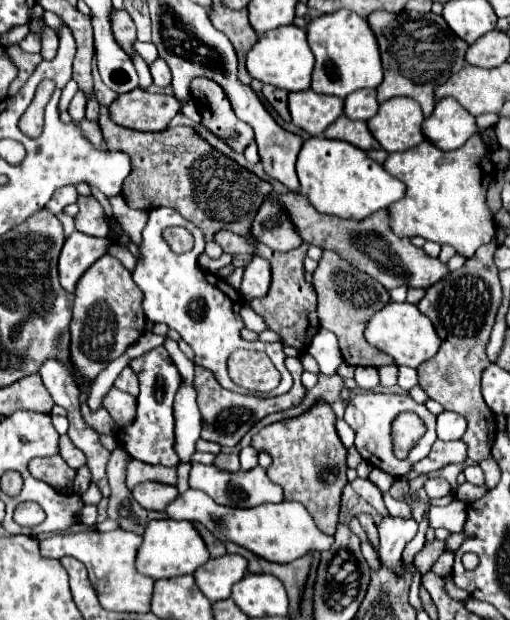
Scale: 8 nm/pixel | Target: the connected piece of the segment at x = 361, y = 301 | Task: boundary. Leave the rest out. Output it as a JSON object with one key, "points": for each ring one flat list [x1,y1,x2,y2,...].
{"points":[[324,250,320,264,314,272,314,288,318,294,320,326,338,336,340,350,342,350,346,364,350,364,350,366,376,366,376,368,396,364,392,356,370,346,364,338,364,328,368,326,368,320,390,302,390,294,380,282,376,282,366,272,354,268,352,264,348,264,344,258,340,258,340,254,336,254,332,250]]}

